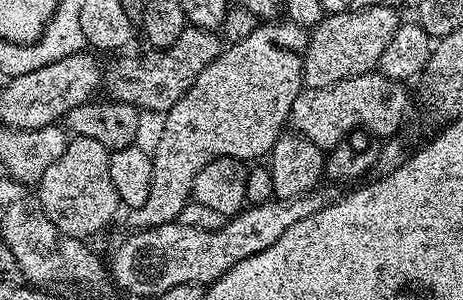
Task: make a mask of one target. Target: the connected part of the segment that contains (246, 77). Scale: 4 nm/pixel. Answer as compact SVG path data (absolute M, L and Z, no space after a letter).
M290 21L264 22L245 41L237 41L224 46L219 56L212 61L193 81L187 95L177 101L162 116L163 132L153 146L153 189L149 193L149 201L145 205L134 208L130 212L132 228L159 227L163 223L174 223L179 218L181 209L191 199L193 181L197 181L197 173L209 165L209 161L217 161L221 157L259 161L270 156L273 145L279 136L284 134L288 126L293 101L297 101L299 92L304 90L303 54L307 51L309 35L304 28Z

